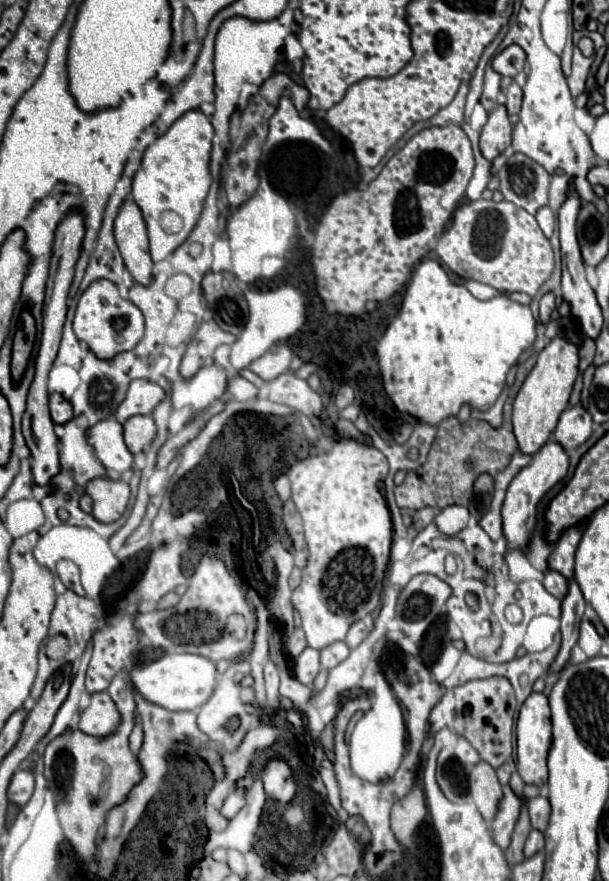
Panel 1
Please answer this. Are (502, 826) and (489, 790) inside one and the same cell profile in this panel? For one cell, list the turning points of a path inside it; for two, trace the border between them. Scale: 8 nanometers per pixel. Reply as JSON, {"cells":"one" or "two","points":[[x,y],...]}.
{"cells":"two","points":[[491,823],[493,822],[493,819],[495,818],[497,811],[499,810],[499,801],[501,801],[501,799],[503,798],[502,786]]}

